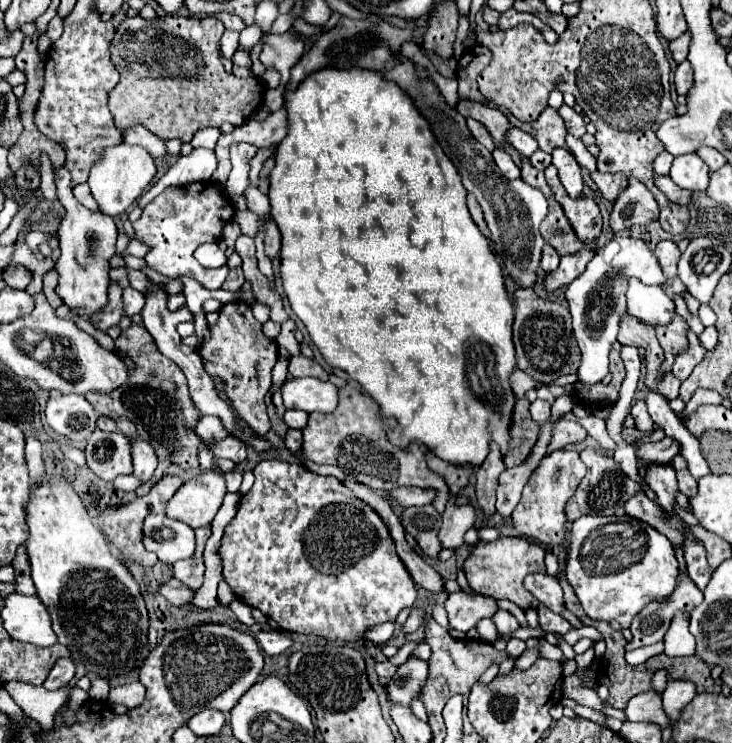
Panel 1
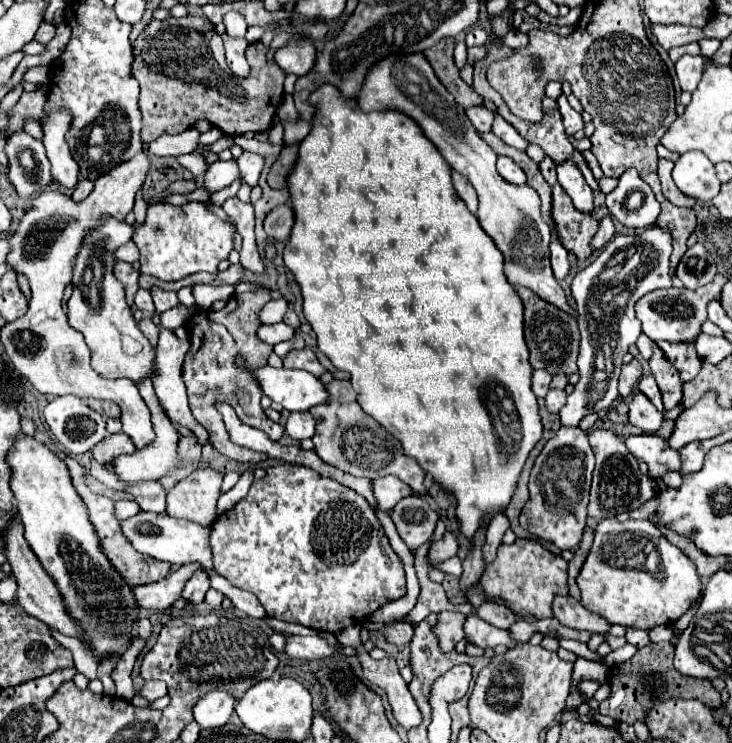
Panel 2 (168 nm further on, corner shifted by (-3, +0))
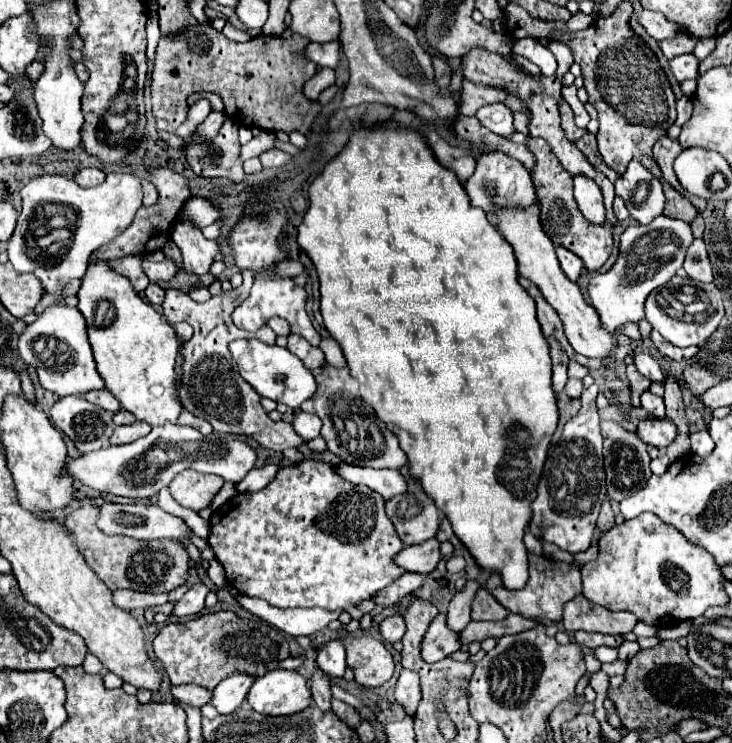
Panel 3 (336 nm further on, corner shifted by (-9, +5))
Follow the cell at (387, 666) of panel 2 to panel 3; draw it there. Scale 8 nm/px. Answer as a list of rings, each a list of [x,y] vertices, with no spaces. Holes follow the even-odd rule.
[[[346,635],[342,639],[348,655],[348,667],[356,675],[356,683],[364,687],[380,687],[394,675],[394,661],[382,641],[370,635]]]

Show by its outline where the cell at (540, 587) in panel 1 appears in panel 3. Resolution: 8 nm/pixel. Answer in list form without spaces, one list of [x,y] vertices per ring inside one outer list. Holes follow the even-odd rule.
[[[584,595],[574,597],[564,607],[564,627],[568,633],[574,631],[594,631],[604,635],[624,635],[634,629],[638,617],[628,611],[608,611],[602,605],[594,605]]]

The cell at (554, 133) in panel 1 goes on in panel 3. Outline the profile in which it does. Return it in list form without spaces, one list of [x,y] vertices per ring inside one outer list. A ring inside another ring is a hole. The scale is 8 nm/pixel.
[[[550,41],[550,51],[554,53],[556,61],[558,61],[558,71],[556,75],[552,77],[544,77],[544,75],[524,75],[524,73],[518,73],[502,55],[498,53],[492,53],[492,51],[486,51],[484,47],[478,47],[478,49],[470,49],[470,53],[466,53],[462,57],[462,75],[470,81],[476,81],[476,83],[484,83],[484,85],[496,85],[496,87],[504,87],[508,93],[514,93],[522,99],[526,99],[528,103],[528,109],[532,113],[532,119],[530,119],[530,135],[532,137],[542,137],[544,141],[548,141],[552,153],[558,157],[558,161],[562,163],[562,167],[568,171],[568,173],[574,173],[574,175],[584,175],[592,181],[596,181],[596,185],[602,189],[602,195],[604,195],[604,205],[606,205],[606,221],[614,227],[618,225],[618,219],[614,217],[614,211],[612,211],[612,199],[614,199],[614,185],[606,179],[604,173],[598,173],[588,161],[586,157],[582,157],[582,153],[564,137],[562,133],[562,127],[560,127],[560,113],[558,113],[558,101],[560,101],[560,91],[562,91],[562,77],[564,73],[570,69],[572,65],[572,53],[570,49],[560,43],[560,41]]]

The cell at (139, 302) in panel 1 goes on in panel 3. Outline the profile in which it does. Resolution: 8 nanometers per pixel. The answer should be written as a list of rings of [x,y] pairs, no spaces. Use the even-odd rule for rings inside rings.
[[[154,283],[146,287],[144,295],[152,305],[162,305],[162,301],[164,301],[164,289],[160,285],[154,285]]]

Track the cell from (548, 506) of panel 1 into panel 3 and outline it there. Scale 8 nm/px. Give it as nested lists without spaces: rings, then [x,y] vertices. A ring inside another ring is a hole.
[[[596,383],[584,389],[580,397],[582,409],[564,425],[560,443],[552,447],[538,483],[538,497],[532,503],[534,517],[530,523],[530,531],[538,539],[554,543],[572,555],[582,553],[592,545],[596,519],[606,495],[606,479],[602,467],[602,435],[596,407],[598,393],[600,387]]]

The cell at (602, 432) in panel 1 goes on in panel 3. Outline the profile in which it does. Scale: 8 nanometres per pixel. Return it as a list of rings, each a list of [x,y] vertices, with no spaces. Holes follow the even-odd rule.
[[[642,419],[636,433],[646,445],[666,449],[676,437],[676,425],[666,419]]]

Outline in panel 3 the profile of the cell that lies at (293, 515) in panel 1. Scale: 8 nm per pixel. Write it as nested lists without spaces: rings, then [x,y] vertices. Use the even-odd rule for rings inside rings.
[[[312,459],[300,461],[298,465],[292,465],[292,467],[282,467],[276,473],[274,481],[270,481],[264,489],[260,489],[256,493],[238,493],[230,501],[226,501],[220,509],[216,509],[210,517],[208,545],[212,547],[216,559],[222,563],[222,567],[228,575],[228,583],[232,587],[236,587],[242,595],[264,599],[266,603],[270,603],[272,607],[278,607],[278,609],[290,609],[290,607],[322,607],[322,609],[328,609],[328,611],[348,609],[362,599],[370,599],[374,591],[384,589],[386,585],[390,585],[394,579],[398,579],[404,573],[404,569],[400,569],[394,563],[394,555],[402,549],[402,545],[400,545],[400,537],[398,537],[392,521],[384,513],[382,495],[374,493],[372,489],[366,489],[366,485],[364,487],[362,485],[360,487],[350,485],[338,473],[334,473],[332,465],[322,463],[322,461],[312,461]]]

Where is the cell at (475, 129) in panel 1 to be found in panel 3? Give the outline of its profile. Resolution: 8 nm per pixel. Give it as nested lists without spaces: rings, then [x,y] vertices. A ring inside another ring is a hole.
[[[464,79],[460,89],[460,113],[474,115],[482,105],[500,103],[506,99],[506,89],[494,89],[492,85],[482,85]]]

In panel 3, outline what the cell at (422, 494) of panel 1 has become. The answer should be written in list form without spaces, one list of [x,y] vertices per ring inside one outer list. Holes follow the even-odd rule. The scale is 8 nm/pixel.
[[[338,463],[334,469],[342,479],[358,485],[364,483],[370,489],[378,491],[386,501],[394,495],[400,495],[406,491],[406,479],[400,475],[398,469],[370,469],[370,467],[358,467],[358,465],[346,465]]]

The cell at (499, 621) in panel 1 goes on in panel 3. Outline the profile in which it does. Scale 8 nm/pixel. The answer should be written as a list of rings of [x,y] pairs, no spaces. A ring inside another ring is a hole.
[[[484,587],[476,591],[472,601],[472,621],[502,621],[510,611],[506,611]]]

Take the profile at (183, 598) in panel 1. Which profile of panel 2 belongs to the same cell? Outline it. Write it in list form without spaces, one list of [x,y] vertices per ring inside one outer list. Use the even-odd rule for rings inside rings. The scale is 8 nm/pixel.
[[[196,563],[180,566],[160,582],[134,586],[134,596],[136,596],[138,604],[142,608],[152,608],[152,610],[160,611],[172,608],[172,604],[182,596],[186,580],[198,568],[201,568],[201,566]]]

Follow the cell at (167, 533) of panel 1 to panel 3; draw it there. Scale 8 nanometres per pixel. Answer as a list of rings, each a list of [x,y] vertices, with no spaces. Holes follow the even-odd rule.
[[[104,503],[98,513],[98,529],[106,535],[128,535],[134,539],[178,539],[180,543],[190,535],[188,525],[176,517],[160,509],[158,505],[144,505],[144,503],[134,503],[134,505],[122,505],[122,503]]]

